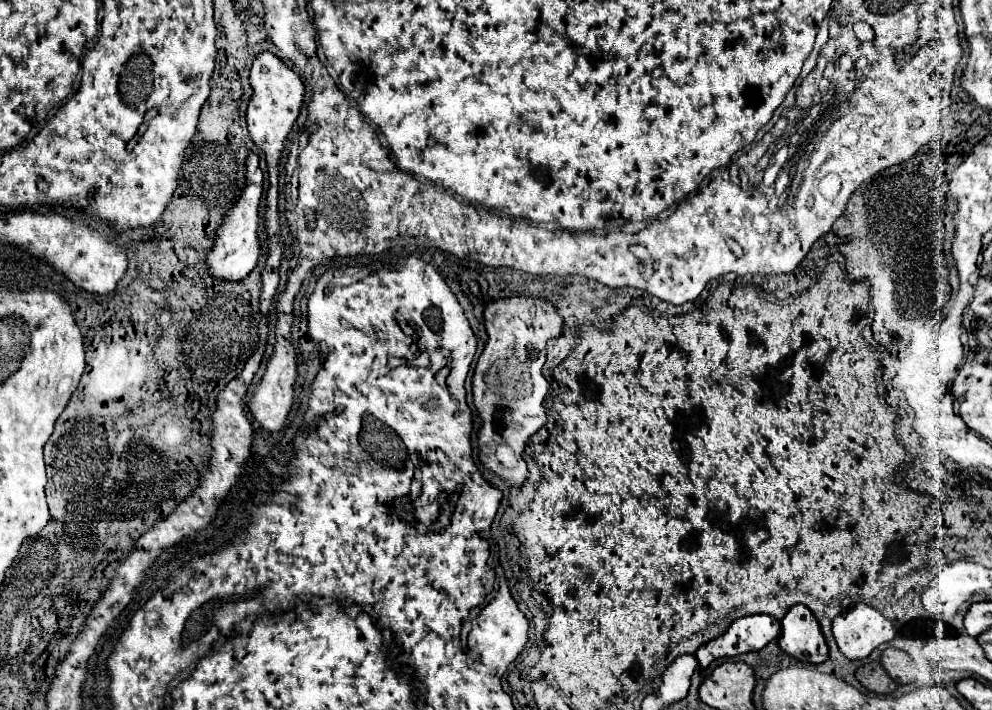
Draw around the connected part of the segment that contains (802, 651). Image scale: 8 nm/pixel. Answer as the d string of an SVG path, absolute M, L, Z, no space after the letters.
M794 605L782 619L782 637L778 645L792 657L804 663L824 663L828 659L828 647L820 625L806 605Z

